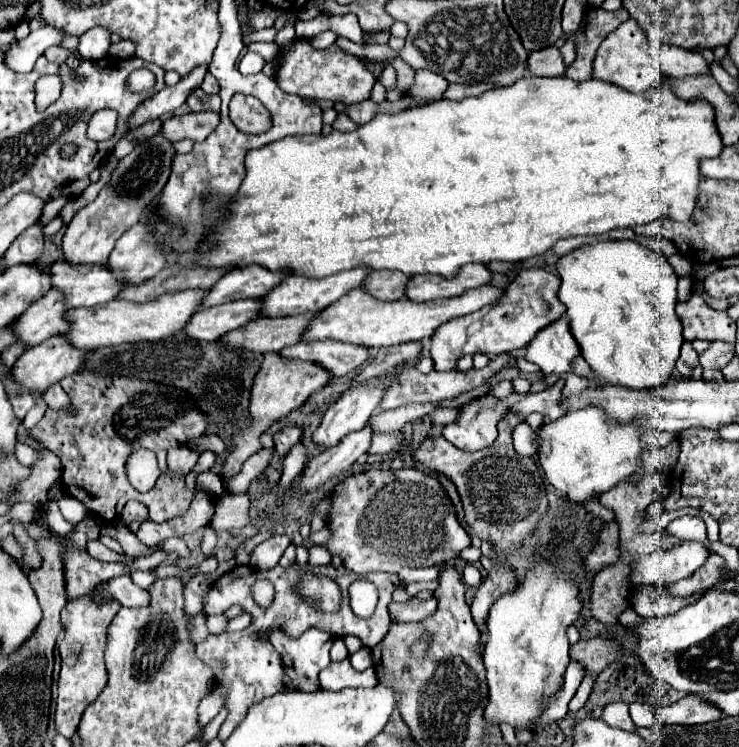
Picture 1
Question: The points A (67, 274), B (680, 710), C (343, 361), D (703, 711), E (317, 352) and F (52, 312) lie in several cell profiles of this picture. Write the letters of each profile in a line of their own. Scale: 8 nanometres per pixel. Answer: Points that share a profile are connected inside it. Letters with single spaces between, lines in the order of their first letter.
A
B D
C E
F

